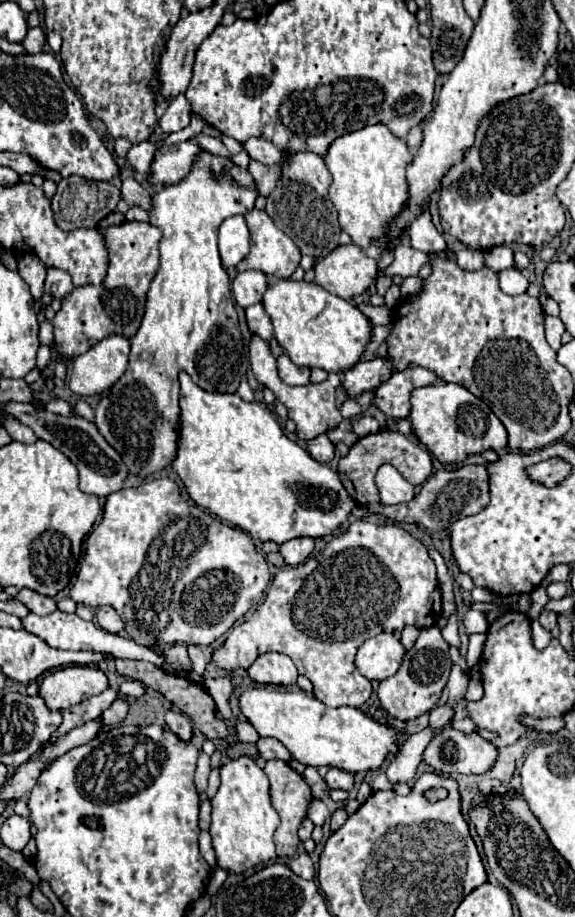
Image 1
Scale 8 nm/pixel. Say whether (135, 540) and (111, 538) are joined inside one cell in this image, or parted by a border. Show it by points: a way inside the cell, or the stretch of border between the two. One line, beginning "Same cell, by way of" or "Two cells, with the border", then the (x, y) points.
Same cell, by way of (122, 546)

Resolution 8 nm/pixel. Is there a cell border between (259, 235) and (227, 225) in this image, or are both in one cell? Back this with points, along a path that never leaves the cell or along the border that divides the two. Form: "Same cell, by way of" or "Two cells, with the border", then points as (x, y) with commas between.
Two cells, with the border (236, 267), (249, 254), (250, 251), (250, 231), (248, 230), (245, 221), (245, 215)

